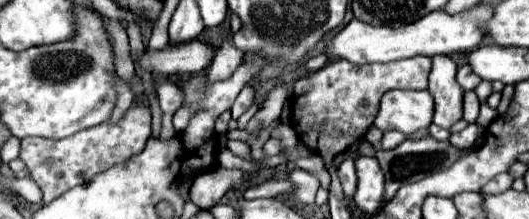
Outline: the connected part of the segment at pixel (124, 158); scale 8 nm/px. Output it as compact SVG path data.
M133 101L127 113L119 123L101 123L99 127L89 127L77 131L65 139L43 139L43 137L25 137L21 141L21 159L25 161L33 181L43 191L43 203L51 203L65 191L89 183L91 177L111 169L117 163L127 163L133 155L141 153L151 135L151 109Z

